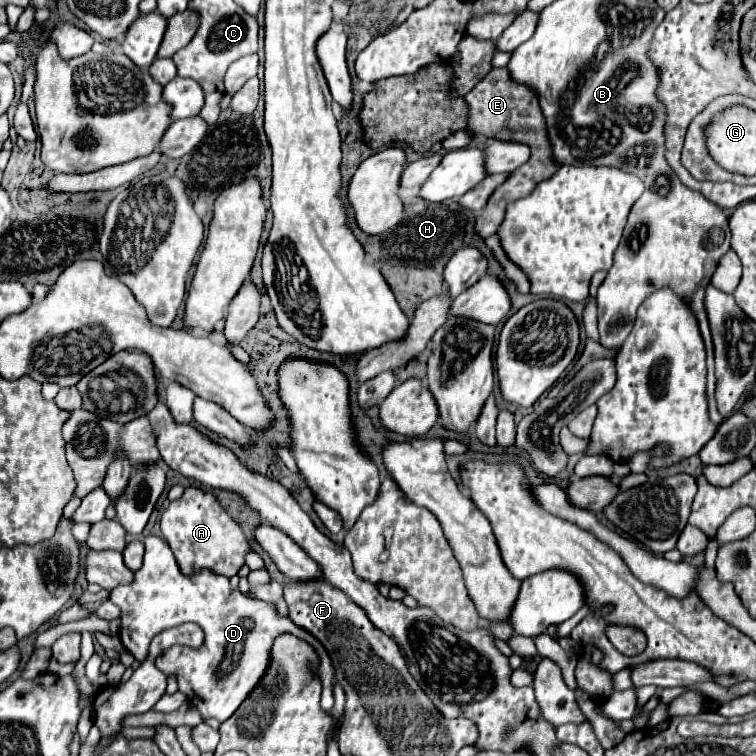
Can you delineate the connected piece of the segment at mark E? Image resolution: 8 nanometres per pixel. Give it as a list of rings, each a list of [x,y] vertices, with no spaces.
[[[496,68],[490,70],[488,76],[484,76],[484,80],[480,80],[466,96],[464,96],[466,104],[468,104],[468,126],[466,130],[472,136],[484,136],[484,138],[494,138],[494,140],[514,140],[520,144],[530,146],[530,160],[526,164],[522,164],[520,168],[512,170],[510,176],[506,178],[504,184],[500,184],[492,196],[488,198],[488,204],[484,206],[484,210],[476,216],[476,234],[486,240],[488,236],[492,236],[502,218],[504,218],[504,210],[506,204],[510,204],[512,200],[524,198],[532,192],[532,188],[536,188],[538,182],[550,178],[558,168],[552,164],[552,148],[550,148],[550,140],[548,140],[548,132],[546,132],[546,122],[544,116],[540,112],[538,106],[538,98],[536,94],[520,84],[514,84],[514,80],[508,76],[506,68]]]

